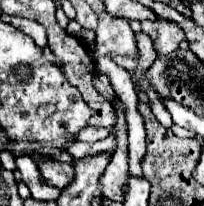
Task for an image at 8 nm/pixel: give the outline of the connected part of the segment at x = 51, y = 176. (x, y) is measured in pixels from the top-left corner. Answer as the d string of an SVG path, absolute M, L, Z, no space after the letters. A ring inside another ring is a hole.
M48 159L46 163L40 163L38 167L40 167L44 181L58 189L68 187L68 181L72 181L72 175L74 175L74 165L68 165L56 159Z

